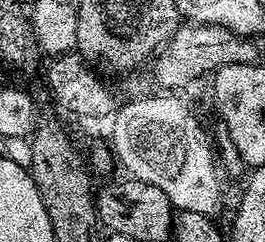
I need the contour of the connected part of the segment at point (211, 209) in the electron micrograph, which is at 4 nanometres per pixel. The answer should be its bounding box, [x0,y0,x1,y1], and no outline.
[111,95,221,217]

